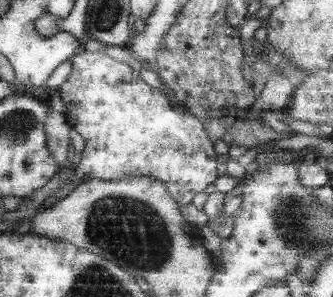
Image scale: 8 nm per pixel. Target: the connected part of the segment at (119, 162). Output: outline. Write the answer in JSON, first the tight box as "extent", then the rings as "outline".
{"extent":[57,46,226,204],"outline":[[[106,46],[99,51],[80,51],[73,59],[69,79],[57,89],[67,106],[70,124],[86,140],[75,177],[115,181],[148,176],[164,181],[180,204],[192,204],[196,194],[206,192],[221,178],[218,166],[226,158],[218,154],[205,122],[186,110],[178,112],[164,90],[147,84],[140,71],[134,70],[131,64],[110,57]]]}

